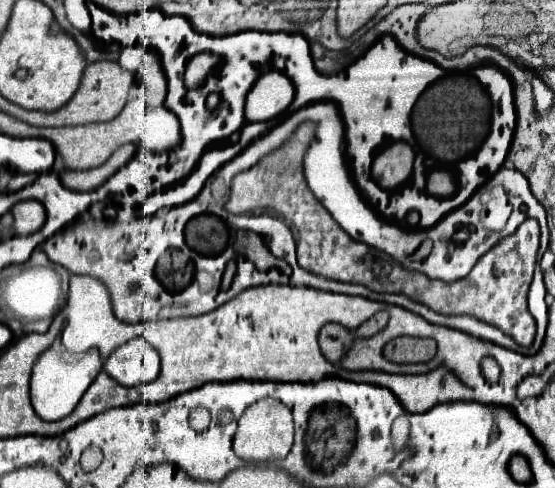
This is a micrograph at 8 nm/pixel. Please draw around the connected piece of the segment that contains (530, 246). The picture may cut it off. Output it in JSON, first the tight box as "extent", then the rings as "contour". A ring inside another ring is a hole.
{"extent":[225,122,539,346],"contour":[[[303,122],[287,138],[285,144],[281,144],[271,154],[263,156],[263,160],[259,160],[255,168],[239,172],[231,182],[231,196],[225,202],[225,210],[231,214],[249,214],[267,208],[283,218],[289,218],[289,222],[293,222],[299,232],[297,262],[301,268],[313,274],[341,282],[363,284],[373,292],[405,294],[407,298],[413,298],[415,302],[421,302],[439,314],[471,314],[513,336],[521,346],[533,344],[535,320],[527,310],[527,292],[533,280],[539,250],[539,224],[533,218],[523,222],[511,236],[507,236],[503,242],[491,248],[475,264],[475,270],[471,270],[471,274],[467,274],[467,278],[461,278],[459,282],[451,284],[431,282],[427,276],[403,270],[395,262],[391,272],[387,274],[383,272],[383,268],[379,268],[375,260],[363,262],[363,258],[369,256],[369,248],[347,236],[307,188],[301,170],[303,170],[303,154],[313,136],[315,136],[313,122]]]}

